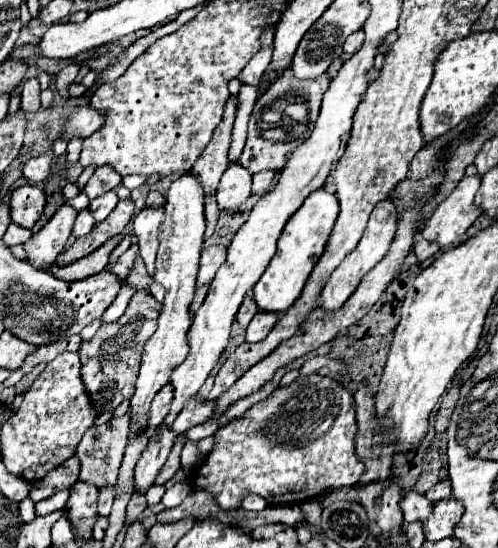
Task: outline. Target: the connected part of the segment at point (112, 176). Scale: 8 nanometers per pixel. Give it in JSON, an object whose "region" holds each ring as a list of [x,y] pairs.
{"region":[[[101,166],[95,170],[95,174],[91,176],[91,180],[85,184],[83,192],[89,196],[89,200],[95,200],[97,196],[117,188],[121,184],[121,176],[117,172],[113,172],[111,166]]]}

